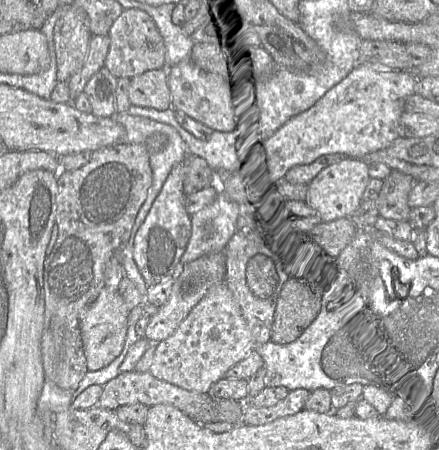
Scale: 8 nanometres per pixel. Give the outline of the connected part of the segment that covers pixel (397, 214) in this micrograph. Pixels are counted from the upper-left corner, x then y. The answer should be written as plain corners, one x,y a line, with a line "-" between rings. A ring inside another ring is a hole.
391,171
383,180
376,199
379,217
386,220
407,222
410,211
408,196
415,180
399,171

